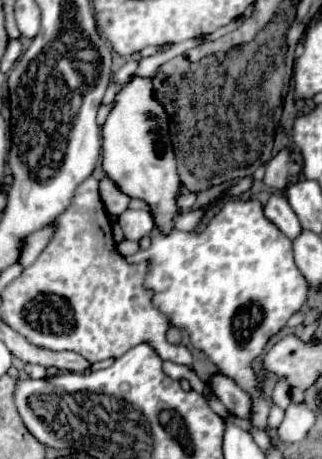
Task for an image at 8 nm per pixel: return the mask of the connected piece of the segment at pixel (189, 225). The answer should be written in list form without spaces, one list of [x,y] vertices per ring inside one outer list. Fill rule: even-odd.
[[[203,208],[201,210],[193,210],[193,212],[187,212],[187,214],[181,214],[177,220],[175,220],[175,228],[177,230],[185,230],[185,232],[193,232],[199,224],[203,216]]]

